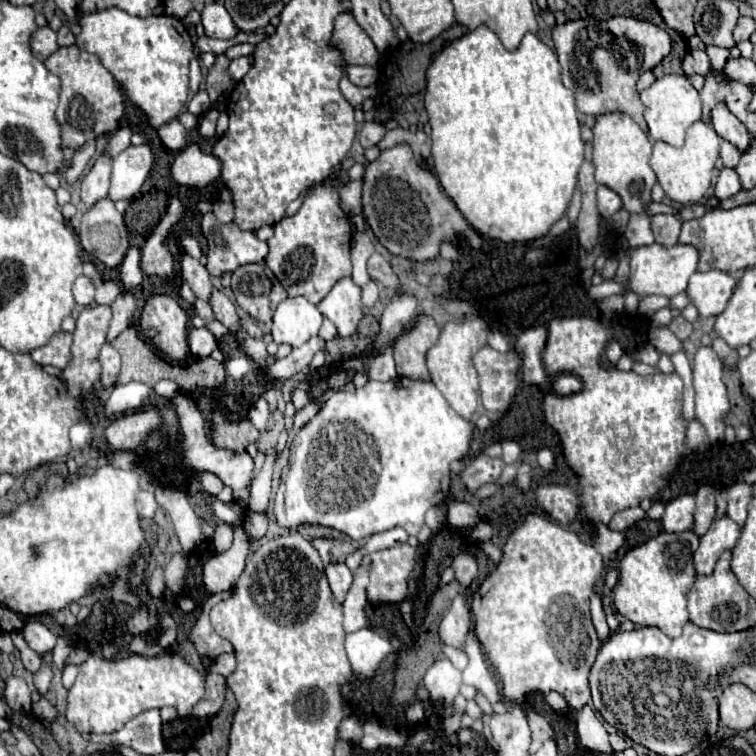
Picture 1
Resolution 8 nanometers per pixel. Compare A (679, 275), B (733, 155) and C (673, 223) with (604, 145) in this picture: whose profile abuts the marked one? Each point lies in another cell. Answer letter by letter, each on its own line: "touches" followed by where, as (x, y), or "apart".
A: touches (639, 245)
B: apart
C: touches (651, 229)

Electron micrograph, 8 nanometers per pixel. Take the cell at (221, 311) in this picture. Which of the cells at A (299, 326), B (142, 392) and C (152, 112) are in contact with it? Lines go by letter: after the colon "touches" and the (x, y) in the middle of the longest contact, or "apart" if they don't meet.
A: apart
B: apart
C: apart

